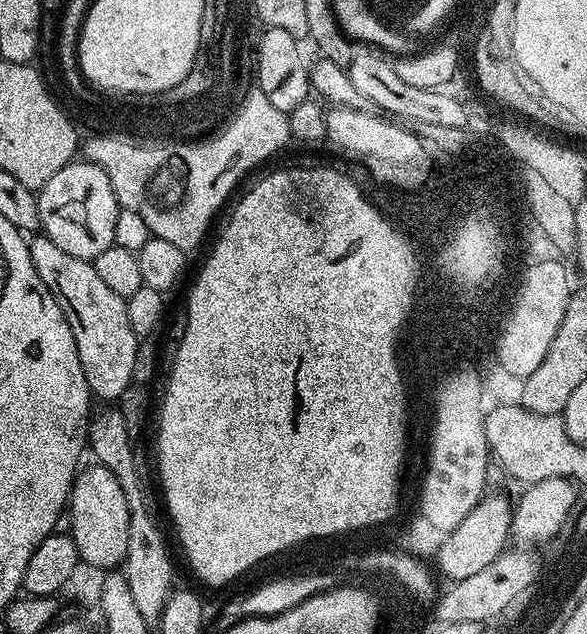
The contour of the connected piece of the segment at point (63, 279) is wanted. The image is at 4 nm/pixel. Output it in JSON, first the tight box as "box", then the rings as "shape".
{"box":[29,234,141,401],"shape":[[[36,234],[29,246],[37,277],[41,277],[49,293],[55,296],[59,308],[69,321],[69,329],[73,329],[77,357],[81,357],[81,369],[85,373],[85,381],[89,381],[92,396],[96,400],[117,401],[121,393],[132,386],[133,361],[137,361],[141,342],[140,336],[133,333],[133,325],[129,325],[127,301],[117,297],[113,289],[108,289],[102,283],[94,262],[69,257],[65,249],[57,249],[57,245],[53,245],[46,235]]]}

